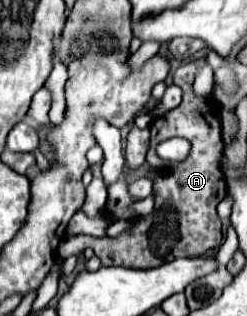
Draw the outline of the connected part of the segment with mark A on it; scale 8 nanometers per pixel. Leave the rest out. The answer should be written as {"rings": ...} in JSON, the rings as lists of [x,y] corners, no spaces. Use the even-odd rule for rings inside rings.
{"rings":[[[196,58],[188,64],[182,64],[172,72],[172,82],[182,88],[182,104],[172,112],[166,112],[162,118],[152,120],[150,124],[150,150],[146,162],[164,170],[164,178],[154,178],[154,210],[148,216],[132,220],[132,228],[122,232],[116,238],[92,238],[92,236],[66,236],[58,254],[62,258],[82,254],[84,248],[94,248],[96,256],[106,266],[124,266],[124,268],[158,268],[164,262],[172,262],[174,258],[190,258],[204,256],[220,246],[220,218],[216,214],[218,202],[226,196],[226,180],[220,168],[220,156],[224,150],[224,140],[220,136],[220,116],[218,108],[212,100],[198,98],[194,94],[194,76],[206,64],[206,58]],[[182,134],[182,138],[192,142],[190,156],[180,164],[164,164],[156,158],[156,144],[164,138],[174,138]]]}

